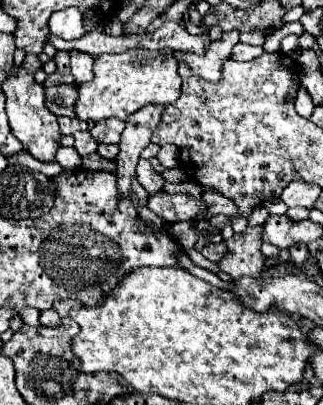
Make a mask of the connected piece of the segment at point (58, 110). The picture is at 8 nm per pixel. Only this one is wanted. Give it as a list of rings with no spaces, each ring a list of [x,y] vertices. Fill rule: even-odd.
[[[56,85],[56,87],[46,87],[46,107],[54,115],[66,115],[74,117],[74,105],[78,101],[78,91],[76,85]]]

